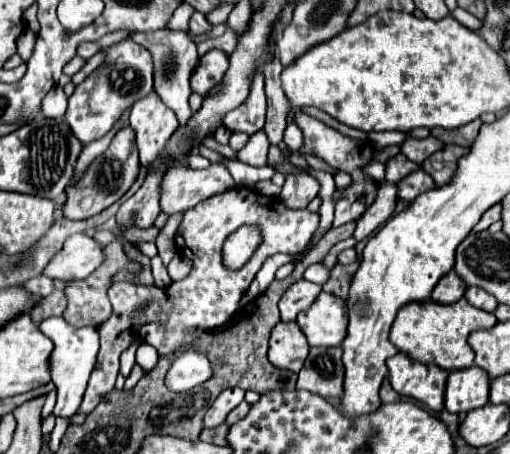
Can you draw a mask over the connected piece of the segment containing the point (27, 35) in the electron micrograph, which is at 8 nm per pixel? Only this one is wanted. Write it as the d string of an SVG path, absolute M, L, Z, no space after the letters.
M26 30L20 38L18 38L18 54L22 56L22 60L28 60L32 50L34 50L34 42L36 42L36 34L32 30Z

